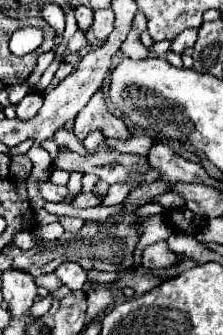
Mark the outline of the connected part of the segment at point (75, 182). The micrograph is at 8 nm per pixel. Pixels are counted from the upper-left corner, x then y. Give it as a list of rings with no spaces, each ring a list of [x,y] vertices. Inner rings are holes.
[[[71,173],[71,179],[67,183],[67,189],[69,189],[69,199],[65,199],[63,203],[71,203],[71,199],[75,197],[75,193],[81,191],[81,173]]]

